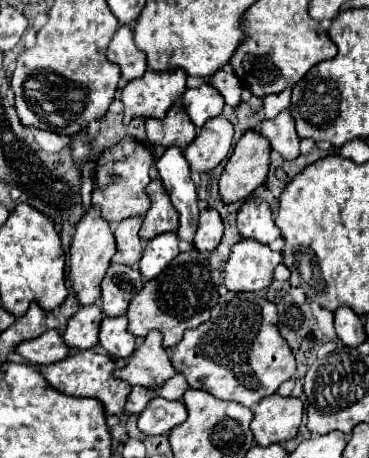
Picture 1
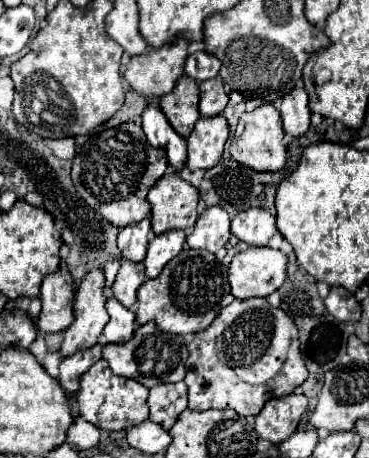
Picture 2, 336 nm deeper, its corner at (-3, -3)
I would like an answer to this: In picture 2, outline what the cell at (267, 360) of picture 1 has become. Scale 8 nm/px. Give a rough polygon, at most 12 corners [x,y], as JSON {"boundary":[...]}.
{"boundary":[[234,300],[188,344],[188,408],[256,416],[308,378],[290,316]]}

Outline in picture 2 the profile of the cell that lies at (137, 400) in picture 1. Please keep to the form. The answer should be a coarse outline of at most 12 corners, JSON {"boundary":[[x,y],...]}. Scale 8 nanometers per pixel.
{"boundary":[[186,384],[150,390],[150,420],[170,430],[186,410]]}

